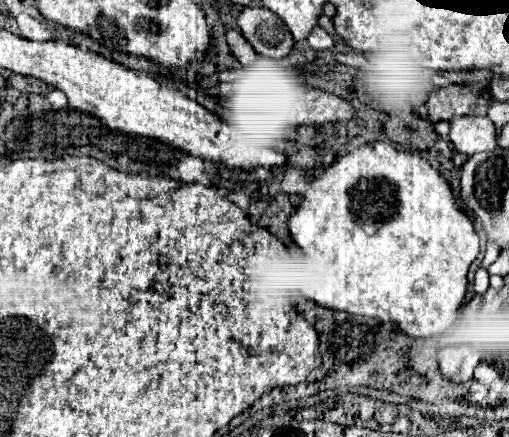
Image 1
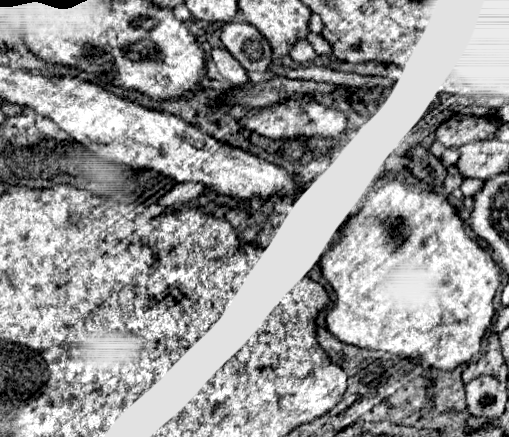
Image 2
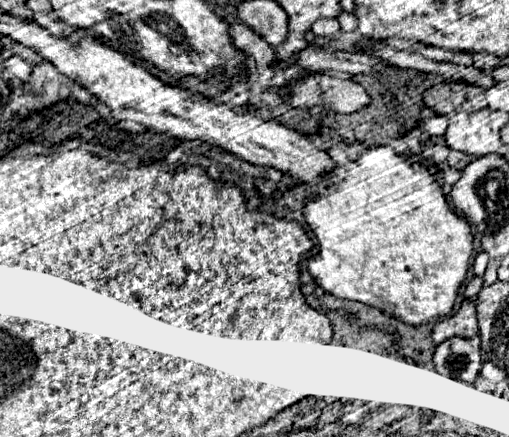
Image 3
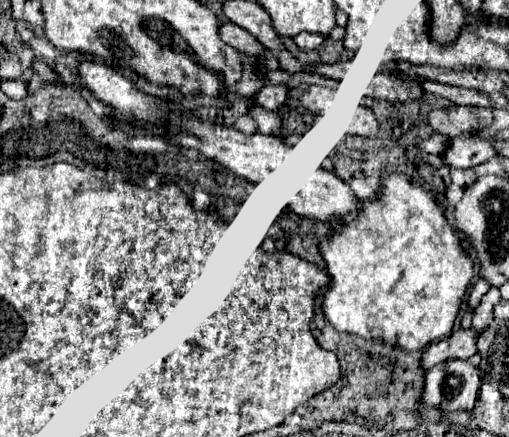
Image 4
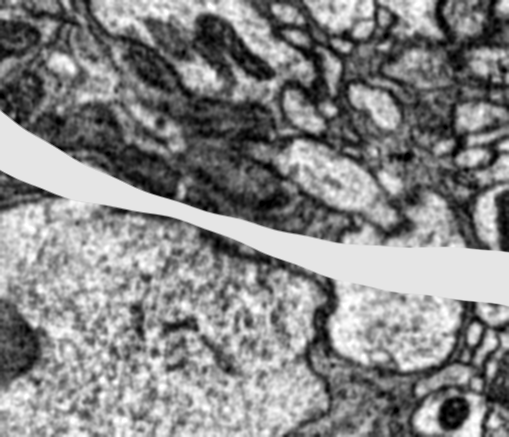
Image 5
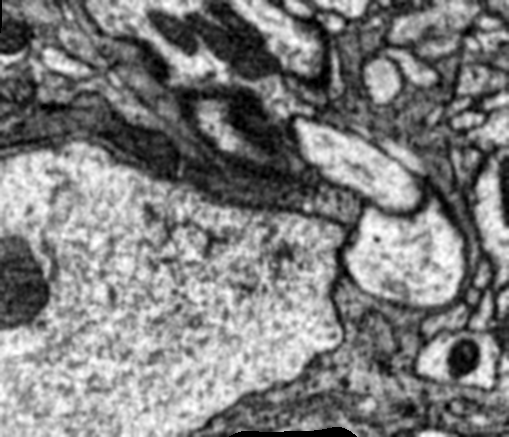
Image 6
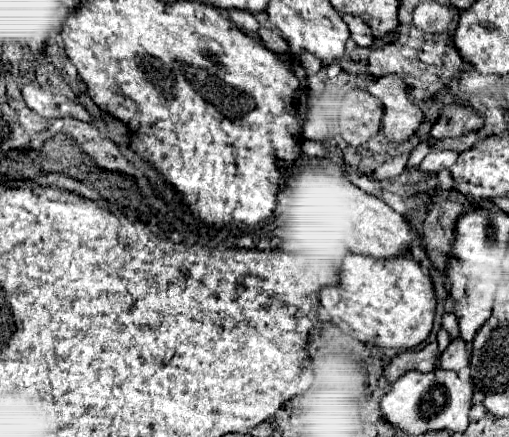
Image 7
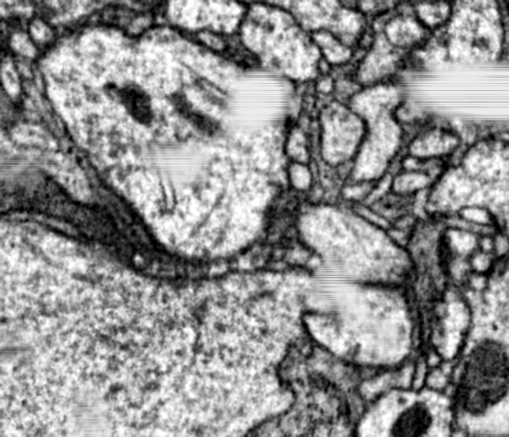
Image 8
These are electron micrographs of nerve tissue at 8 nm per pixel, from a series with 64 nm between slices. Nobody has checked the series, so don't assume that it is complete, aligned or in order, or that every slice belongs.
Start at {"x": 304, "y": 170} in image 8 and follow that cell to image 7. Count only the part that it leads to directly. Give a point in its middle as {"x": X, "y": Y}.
{"x": 313, "y": 149}

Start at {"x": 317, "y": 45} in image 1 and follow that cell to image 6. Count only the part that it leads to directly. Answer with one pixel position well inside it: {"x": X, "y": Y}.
{"x": 334, "y": 24}

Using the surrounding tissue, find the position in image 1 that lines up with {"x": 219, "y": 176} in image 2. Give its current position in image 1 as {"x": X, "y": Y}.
{"x": 225, "y": 156}

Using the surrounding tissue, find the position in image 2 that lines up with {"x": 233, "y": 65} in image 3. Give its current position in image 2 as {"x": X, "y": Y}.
{"x": 219, "y": 94}

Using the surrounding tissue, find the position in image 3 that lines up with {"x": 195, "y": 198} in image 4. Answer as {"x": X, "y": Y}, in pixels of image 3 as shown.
{"x": 211, "y": 184}

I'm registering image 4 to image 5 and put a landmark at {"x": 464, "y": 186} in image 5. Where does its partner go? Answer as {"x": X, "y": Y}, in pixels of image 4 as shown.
{"x": 447, "y": 189}

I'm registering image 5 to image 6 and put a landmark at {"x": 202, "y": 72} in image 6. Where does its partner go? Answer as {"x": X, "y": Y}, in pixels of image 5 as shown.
{"x": 204, "y": 100}

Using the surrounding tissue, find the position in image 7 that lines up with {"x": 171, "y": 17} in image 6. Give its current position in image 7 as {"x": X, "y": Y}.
{"x": 146, "y": 54}

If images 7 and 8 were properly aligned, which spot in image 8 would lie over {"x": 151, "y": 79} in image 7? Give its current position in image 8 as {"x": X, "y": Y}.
{"x": 125, "y": 105}

